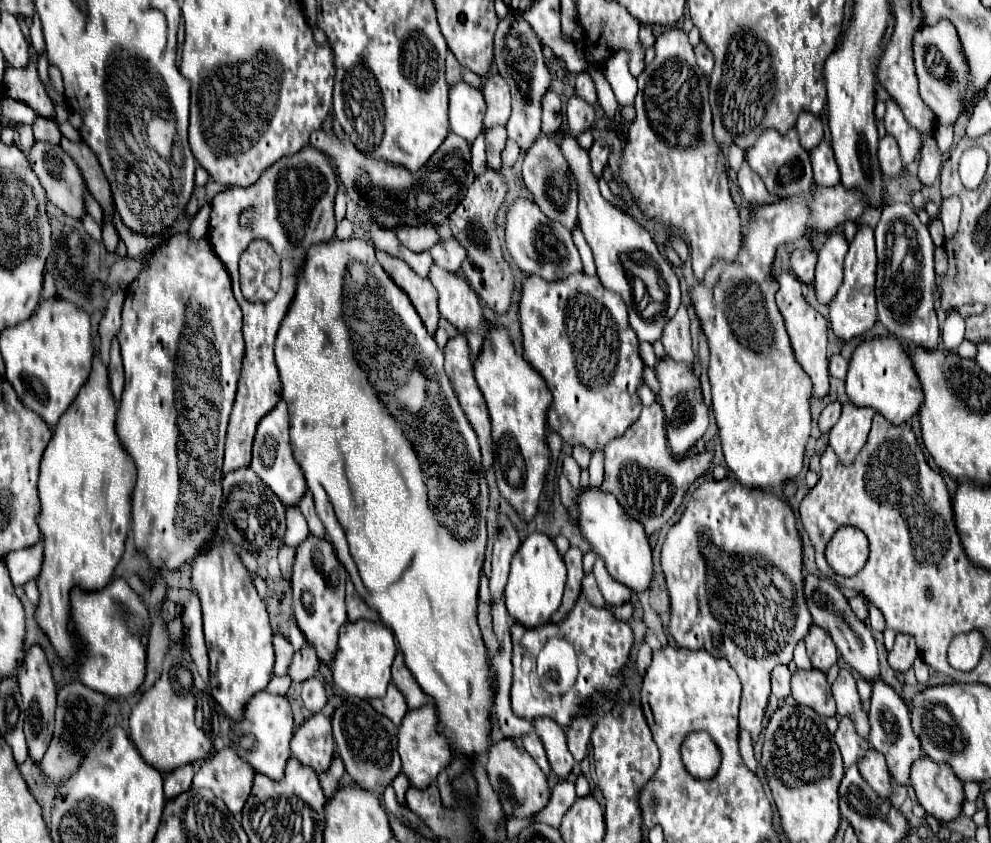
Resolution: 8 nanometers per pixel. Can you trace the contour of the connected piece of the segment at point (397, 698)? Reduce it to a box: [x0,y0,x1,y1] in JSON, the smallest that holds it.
[380,684,408,726]

